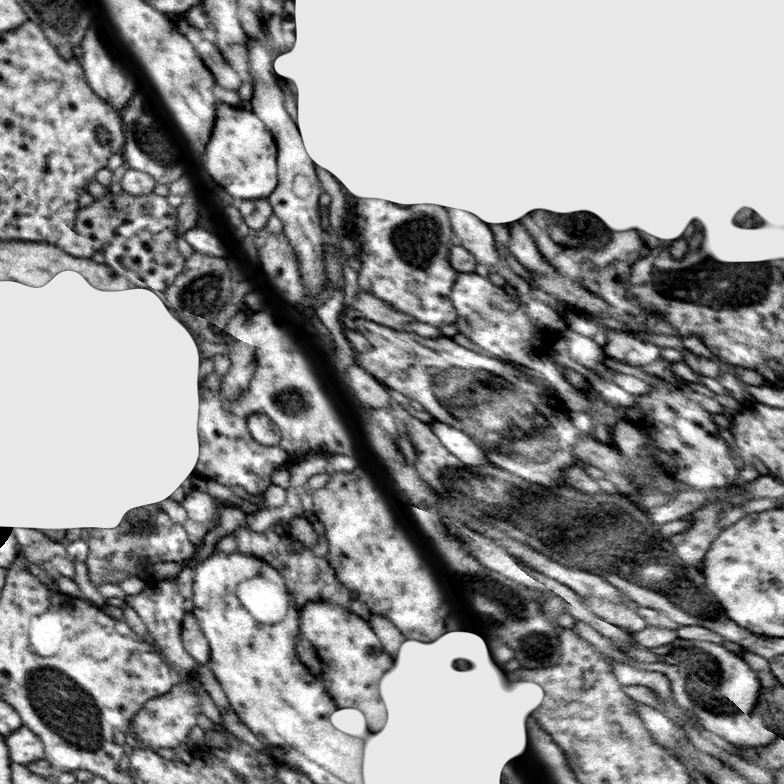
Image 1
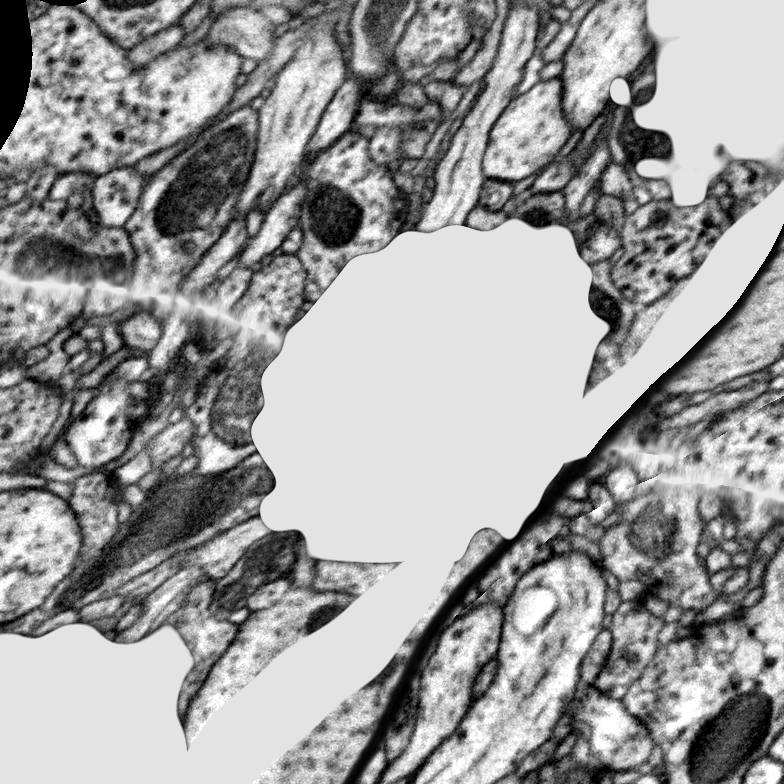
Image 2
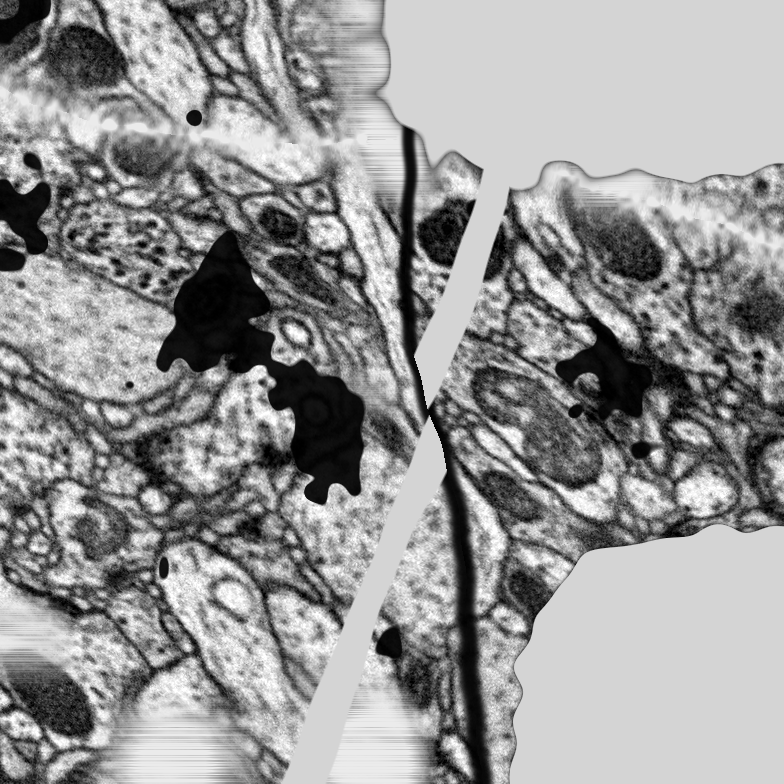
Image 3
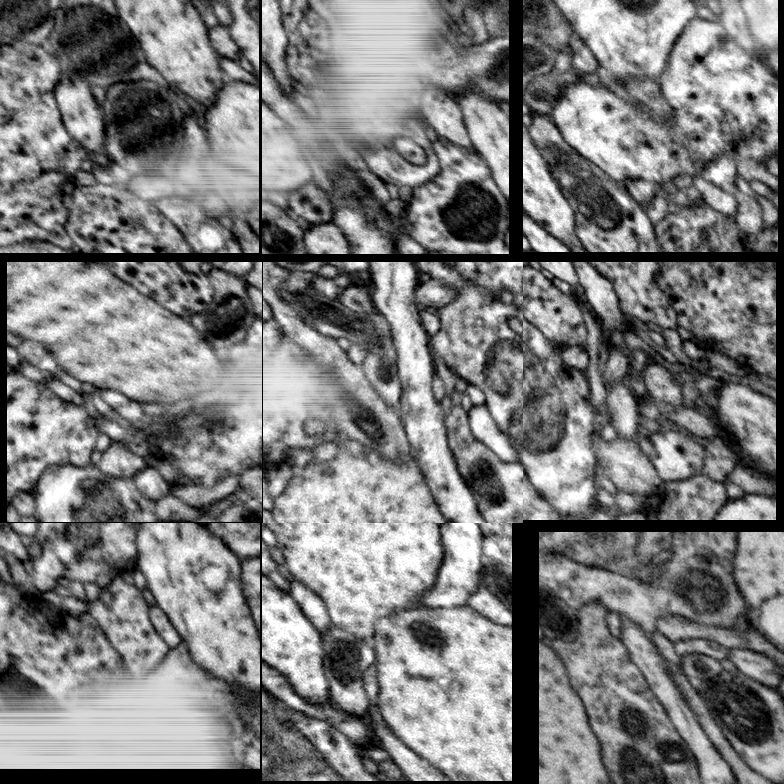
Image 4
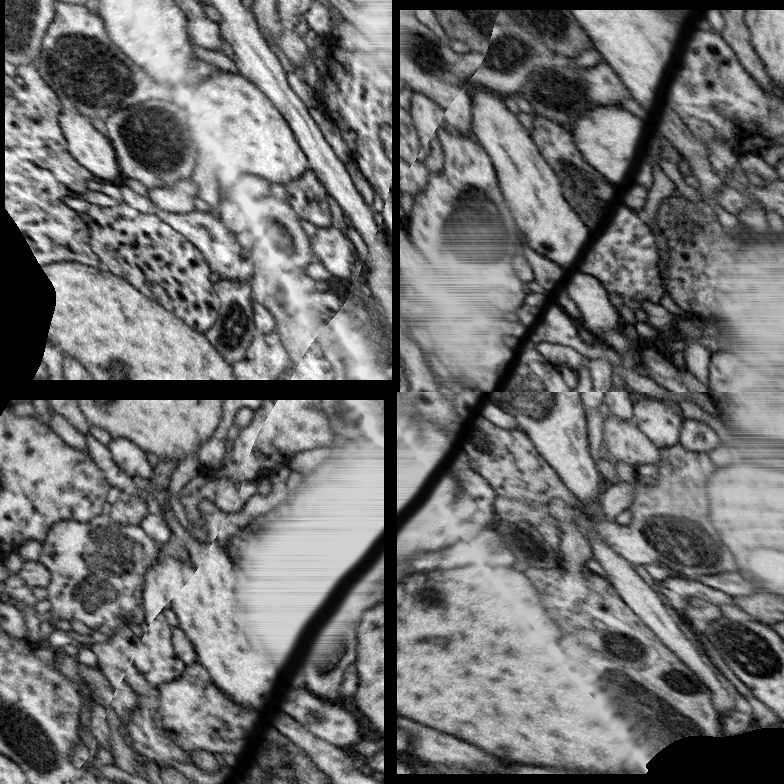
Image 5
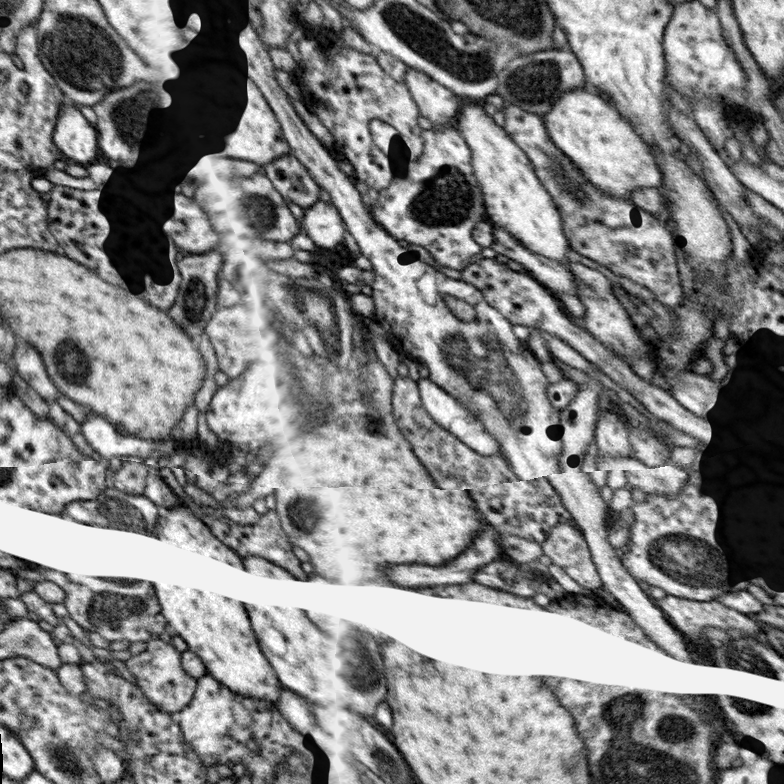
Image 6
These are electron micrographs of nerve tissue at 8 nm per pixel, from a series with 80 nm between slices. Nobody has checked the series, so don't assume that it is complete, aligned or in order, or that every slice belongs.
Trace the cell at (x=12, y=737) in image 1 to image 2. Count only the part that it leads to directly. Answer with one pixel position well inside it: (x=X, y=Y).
(x=766, y=775)

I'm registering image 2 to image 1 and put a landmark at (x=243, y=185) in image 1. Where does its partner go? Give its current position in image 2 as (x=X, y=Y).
(x=513, y=168)

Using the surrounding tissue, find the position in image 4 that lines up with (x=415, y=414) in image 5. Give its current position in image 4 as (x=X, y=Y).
(x=401, y=432)

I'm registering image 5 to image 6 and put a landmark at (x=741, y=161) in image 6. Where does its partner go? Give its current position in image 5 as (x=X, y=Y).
(x=739, y=172)

